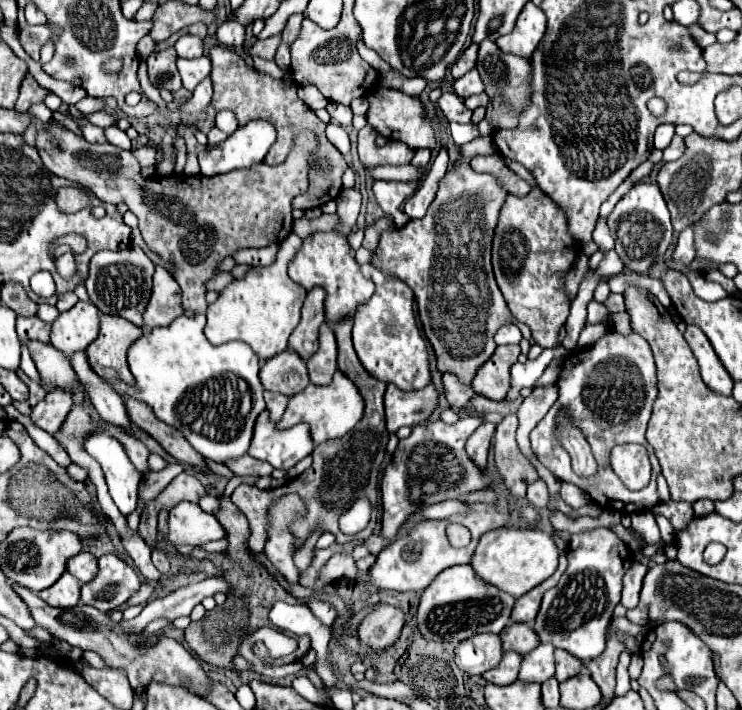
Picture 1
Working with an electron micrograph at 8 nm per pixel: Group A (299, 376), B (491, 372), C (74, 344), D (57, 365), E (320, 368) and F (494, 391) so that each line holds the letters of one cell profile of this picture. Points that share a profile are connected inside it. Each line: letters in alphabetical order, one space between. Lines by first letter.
A
B F
C
D
E

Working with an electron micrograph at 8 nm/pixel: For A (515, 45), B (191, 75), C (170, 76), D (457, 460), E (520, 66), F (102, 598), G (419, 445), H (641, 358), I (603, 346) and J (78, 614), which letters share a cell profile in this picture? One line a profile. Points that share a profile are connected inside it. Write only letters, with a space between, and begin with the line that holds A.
A
B
C
D G
E
F
H I
J

